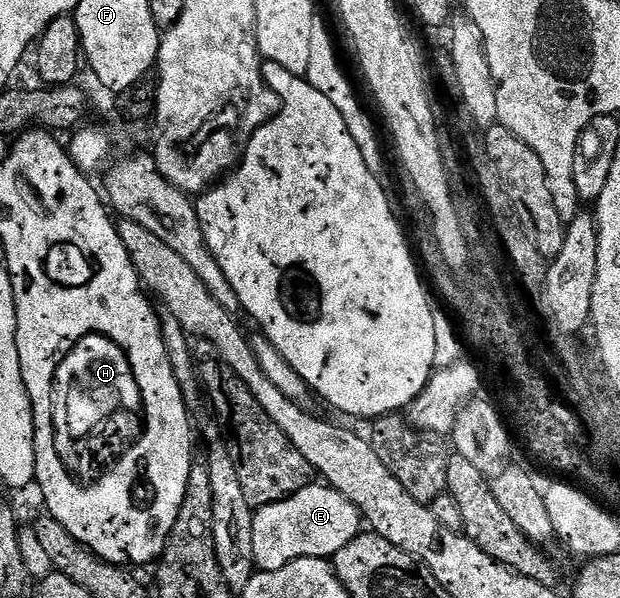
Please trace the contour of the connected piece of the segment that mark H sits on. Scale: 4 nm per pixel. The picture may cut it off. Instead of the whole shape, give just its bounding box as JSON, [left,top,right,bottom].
[47,327,147,491]

